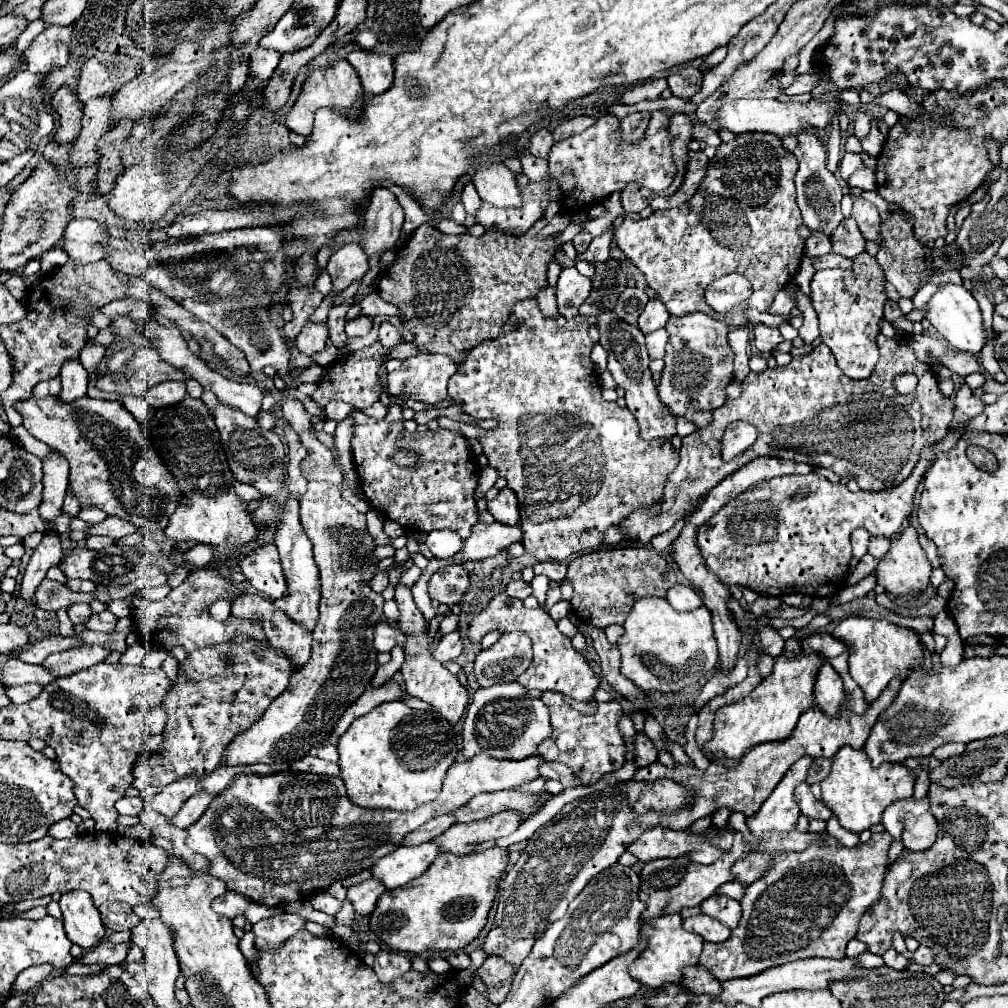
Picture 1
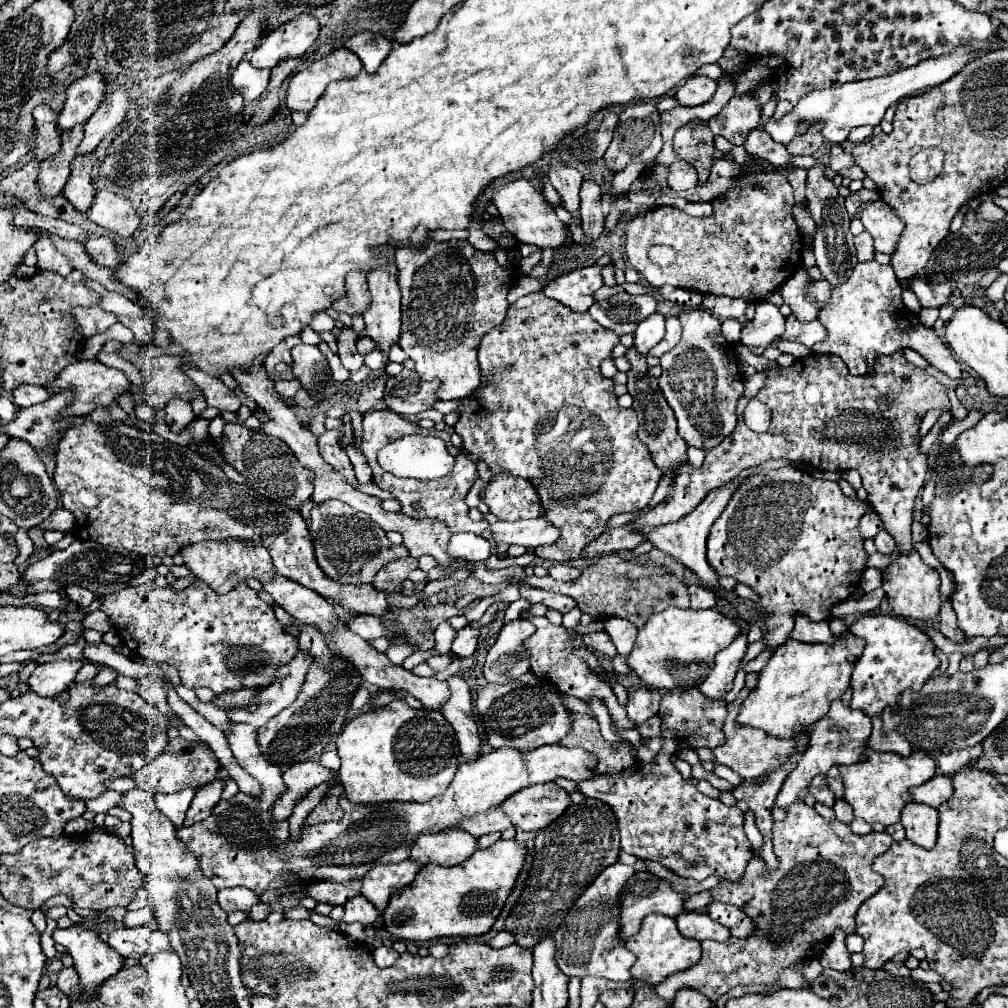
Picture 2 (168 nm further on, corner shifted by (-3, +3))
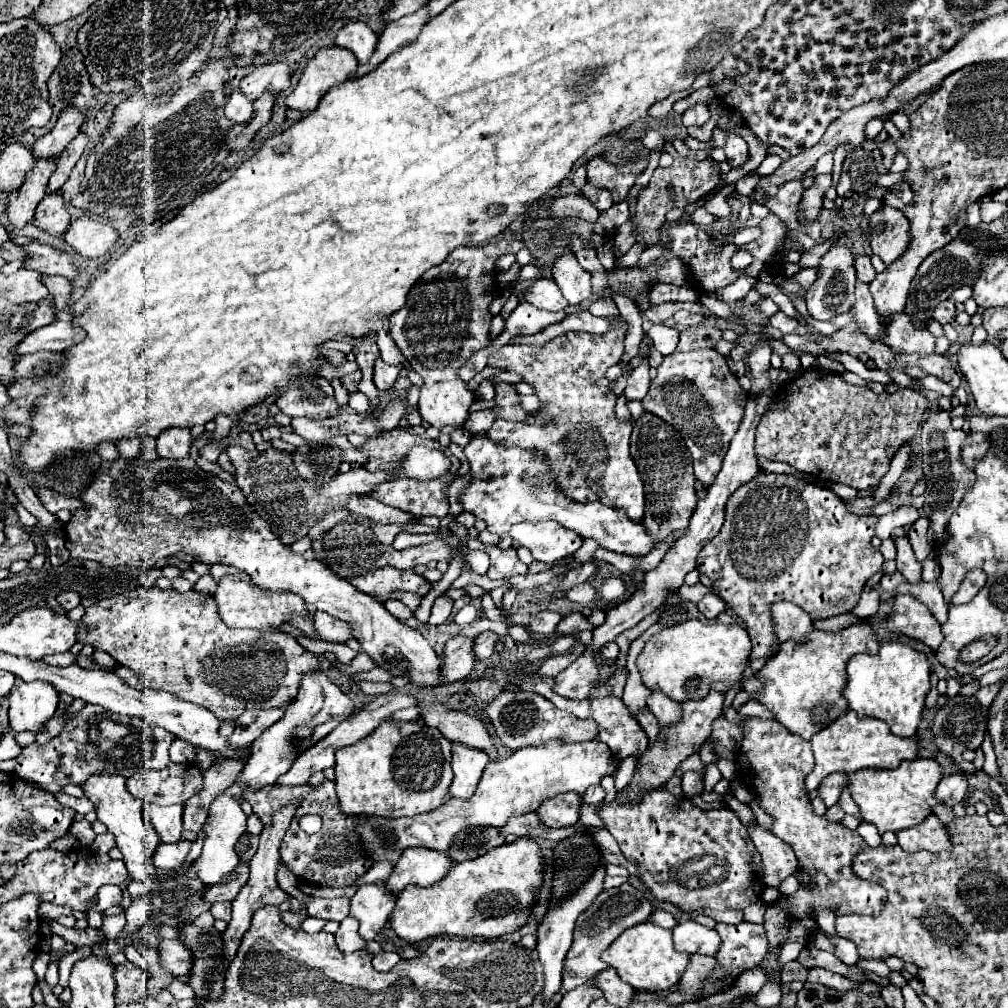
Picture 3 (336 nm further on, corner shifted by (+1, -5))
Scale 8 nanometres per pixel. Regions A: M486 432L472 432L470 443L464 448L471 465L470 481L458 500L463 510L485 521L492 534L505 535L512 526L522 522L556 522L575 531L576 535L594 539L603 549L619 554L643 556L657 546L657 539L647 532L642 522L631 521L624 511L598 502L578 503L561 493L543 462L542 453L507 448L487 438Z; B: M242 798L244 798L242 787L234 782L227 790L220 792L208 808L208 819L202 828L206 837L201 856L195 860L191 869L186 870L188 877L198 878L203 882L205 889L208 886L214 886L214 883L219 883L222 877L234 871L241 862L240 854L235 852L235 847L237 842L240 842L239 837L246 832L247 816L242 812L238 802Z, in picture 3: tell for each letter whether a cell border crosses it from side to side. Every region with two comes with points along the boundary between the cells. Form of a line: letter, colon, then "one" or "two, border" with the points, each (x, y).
A: one
B: one

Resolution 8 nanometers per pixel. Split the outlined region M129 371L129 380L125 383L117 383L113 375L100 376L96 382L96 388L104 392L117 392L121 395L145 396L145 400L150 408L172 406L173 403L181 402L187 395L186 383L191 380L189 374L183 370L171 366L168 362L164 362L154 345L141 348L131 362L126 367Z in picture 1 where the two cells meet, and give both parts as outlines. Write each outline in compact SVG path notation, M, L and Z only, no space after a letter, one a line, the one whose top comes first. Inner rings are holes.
M154 345L141 348L126 367L129 371L129 380L125 383L117 383L113 375L100 376L96 382L96 388L104 392L117 392L121 395L145 396L148 388L166 380L187 382L191 380L189 374L183 370L164 362Z
M166 380L148 388L145 400L150 408L172 406L181 402L187 395L186 383L177 380Z

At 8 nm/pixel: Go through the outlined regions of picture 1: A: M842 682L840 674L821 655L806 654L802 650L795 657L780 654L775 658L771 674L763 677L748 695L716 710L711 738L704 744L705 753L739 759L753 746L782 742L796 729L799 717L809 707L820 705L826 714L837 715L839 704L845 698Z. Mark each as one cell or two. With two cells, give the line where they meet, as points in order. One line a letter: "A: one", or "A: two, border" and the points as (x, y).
A: two, border (824, 658), (816, 670), (812, 683), (812, 697), (817, 704)

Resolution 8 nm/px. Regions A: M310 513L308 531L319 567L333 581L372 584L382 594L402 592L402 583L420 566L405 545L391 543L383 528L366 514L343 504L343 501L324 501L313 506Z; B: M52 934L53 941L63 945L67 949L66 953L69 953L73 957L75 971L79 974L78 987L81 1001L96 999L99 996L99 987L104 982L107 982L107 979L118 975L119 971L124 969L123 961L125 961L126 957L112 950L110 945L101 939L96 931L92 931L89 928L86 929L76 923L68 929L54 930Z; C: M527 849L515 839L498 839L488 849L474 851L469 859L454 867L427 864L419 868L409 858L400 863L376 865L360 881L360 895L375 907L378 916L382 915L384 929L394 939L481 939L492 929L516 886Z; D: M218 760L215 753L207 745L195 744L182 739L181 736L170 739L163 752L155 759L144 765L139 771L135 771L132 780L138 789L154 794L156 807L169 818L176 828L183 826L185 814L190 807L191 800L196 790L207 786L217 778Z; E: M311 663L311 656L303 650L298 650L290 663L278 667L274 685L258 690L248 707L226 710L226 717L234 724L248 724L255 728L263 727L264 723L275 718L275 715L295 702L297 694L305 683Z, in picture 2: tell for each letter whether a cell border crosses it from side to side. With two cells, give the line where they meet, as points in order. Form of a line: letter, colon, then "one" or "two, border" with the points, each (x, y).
A: two, border (409, 556), (387, 562), (374, 575), (371, 580), (372, 583)
B: one
C: two, border (419, 868), (413, 880), (389, 899), (382, 914)
D: two, border (195, 790), (187, 787), (170, 794), (162, 792), (154, 794)
E: one

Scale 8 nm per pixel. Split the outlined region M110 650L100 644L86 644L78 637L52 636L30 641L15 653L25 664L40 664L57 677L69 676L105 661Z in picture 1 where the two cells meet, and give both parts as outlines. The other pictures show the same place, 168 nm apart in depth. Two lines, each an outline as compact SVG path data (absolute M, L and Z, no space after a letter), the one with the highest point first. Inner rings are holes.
M52 636L42 638L38 641L30 641L27 643L26 647L15 653L15 657L19 660L25 662L25 664L40 664L44 663L44 660L51 656L51 654L56 654L63 650L68 650L74 646L80 645L83 640L78 639L78 637L69 636L64 638L64 636Z
M81 643L68 650L51 654L41 666L47 667L47 670L52 671L57 677L64 677L105 661L108 654L110 650L100 644Z

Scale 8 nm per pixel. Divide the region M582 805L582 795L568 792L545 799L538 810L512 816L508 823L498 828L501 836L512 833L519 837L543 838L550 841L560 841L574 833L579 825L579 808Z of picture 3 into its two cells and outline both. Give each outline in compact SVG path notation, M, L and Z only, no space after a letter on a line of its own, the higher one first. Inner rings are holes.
M568 792L543 800L534 814L541 824L551 829L577 827L581 805L582 795Z
M530 812L530 814L523 814L508 818L508 823L505 823L505 825L502 825L501 828L498 828L498 833L500 833L501 836L507 836L512 833L512 835L516 835L517 838L543 838L557 842L571 836L575 829L576 827L574 826L571 828L559 829L545 827L545 825L539 822L537 815L534 814L534 812Z

